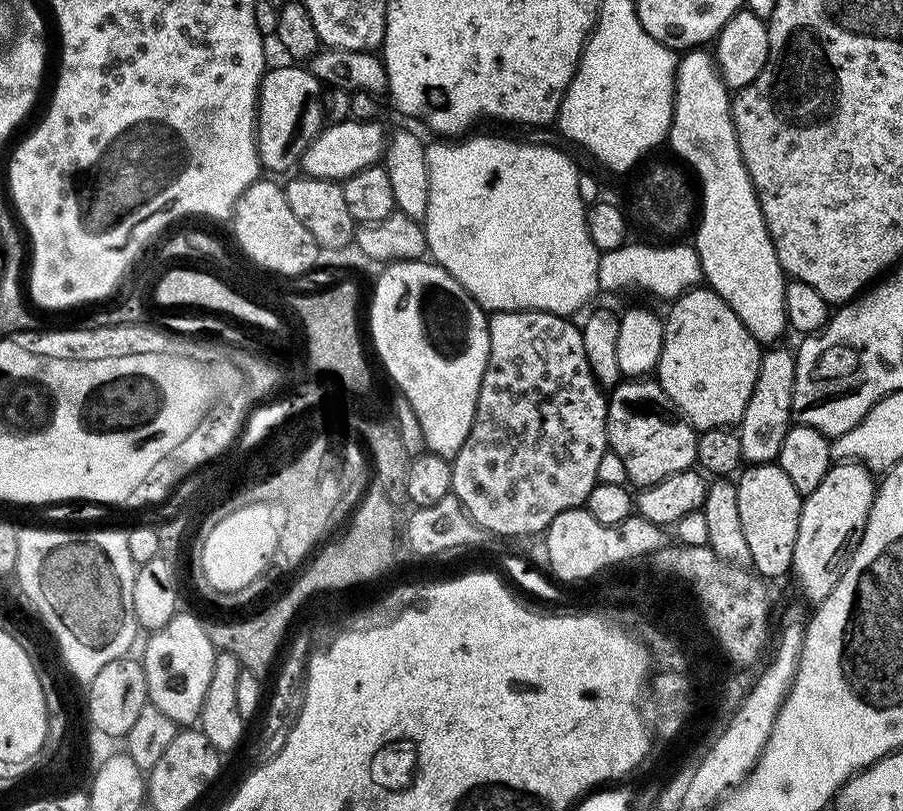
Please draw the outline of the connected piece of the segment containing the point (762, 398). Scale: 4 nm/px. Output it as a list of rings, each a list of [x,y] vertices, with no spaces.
[[[780,346],[769,347],[760,357],[758,382],[754,386],[754,394],[750,394],[746,414],[738,425],[742,454],[749,465],[773,463],[782,450],[782,438],[786,438],[788,429],[793,423],[792,395],[796,357],[791,351],[787,352],[784,348],[776,347]]]

